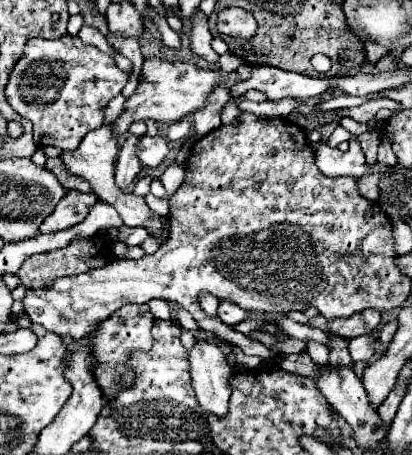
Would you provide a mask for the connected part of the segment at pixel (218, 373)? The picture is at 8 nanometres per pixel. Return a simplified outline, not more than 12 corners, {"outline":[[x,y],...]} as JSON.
{"outline":[[197,342],[189,362],[199,406],[229,412],[233,376],[215,344]]}

